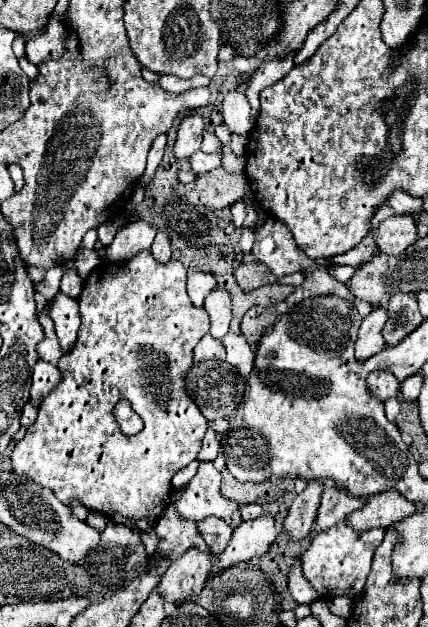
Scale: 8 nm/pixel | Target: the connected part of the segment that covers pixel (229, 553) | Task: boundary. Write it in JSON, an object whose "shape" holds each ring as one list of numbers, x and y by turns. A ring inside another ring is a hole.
{"shape":[[263,513,253,521,243,521,239,527,233,529,231,543,225,547,225,551,213,557,211,575,215,571,221,573,233,565,265,555,273,545,275,537,277,537,277,529,275,529,273,515]]}

